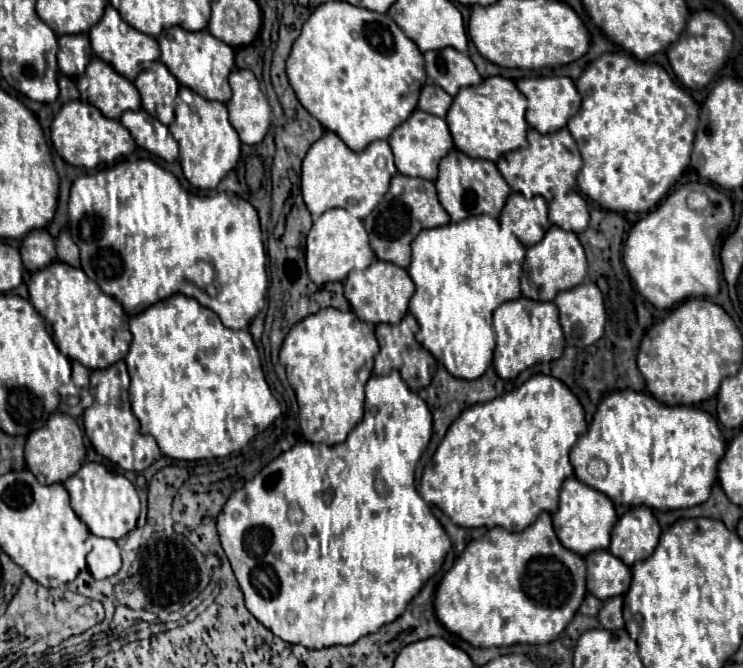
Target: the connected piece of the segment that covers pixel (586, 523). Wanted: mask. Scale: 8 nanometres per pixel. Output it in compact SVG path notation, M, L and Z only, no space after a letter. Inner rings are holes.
M570 477L562 485L560 507L552 515L552 521L554 521L554 531L558 539L564 543L564 547L568 547L570 551L576 551L578 555L588 555L588 551L608 549L610 531L616 523L616 511L608 495L588 487L576 477Z

